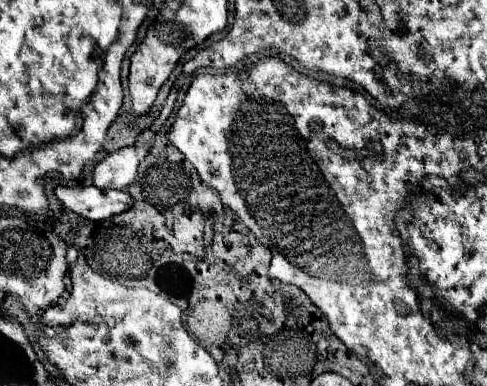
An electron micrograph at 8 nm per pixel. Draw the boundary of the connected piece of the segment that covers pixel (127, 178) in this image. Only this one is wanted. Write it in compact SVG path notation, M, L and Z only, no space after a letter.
M174 85L164 103L160 117L138 137L138 141L132 147L124 147L120 151L108 155L106 159L102 159L96 165L94 185L98 189L126 189L126 185L134 183L140 161L150 153L150 147L154 145L154 137L156 137L158 129L166 123L166 119L170 117L172 109L174 109L176 95L178 95L178 87Z

